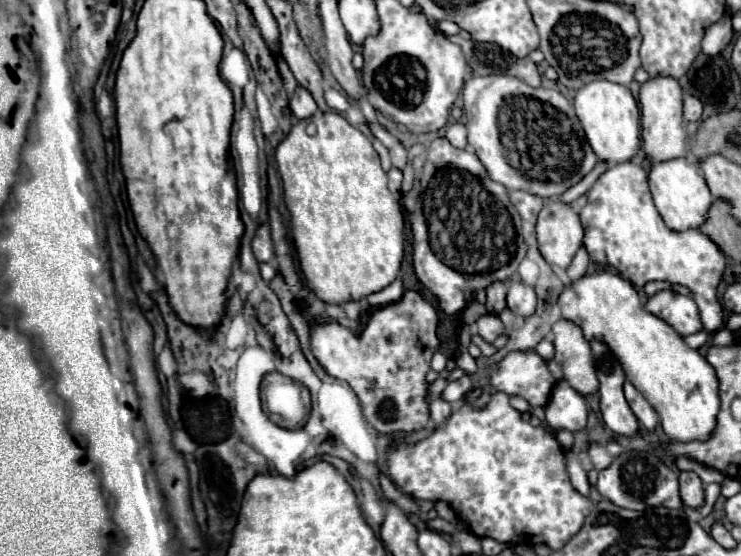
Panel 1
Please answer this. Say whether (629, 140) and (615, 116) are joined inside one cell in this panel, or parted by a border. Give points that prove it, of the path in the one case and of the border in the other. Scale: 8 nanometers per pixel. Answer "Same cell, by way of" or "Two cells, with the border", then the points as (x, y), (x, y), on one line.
Same cell, by way of (620, 128)

